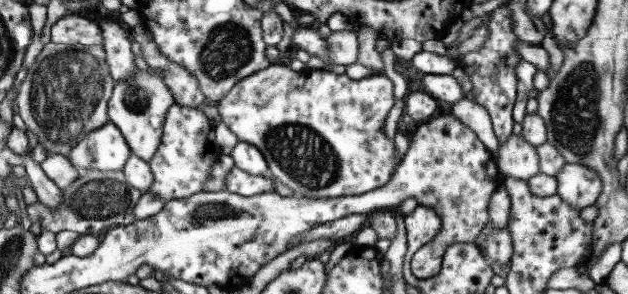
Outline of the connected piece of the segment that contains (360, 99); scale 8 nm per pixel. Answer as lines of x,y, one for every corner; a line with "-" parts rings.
280,61
270,64
267,68
254,72
249,76
240,80
231,88
231,90
223,96
221,101
217,102
216,107
221,115
221,122
226,124
231,132
234,132
239,139
253,146
256,146
267,160
269,173
273,174
283,184
286,184
294,194
298,197
313,198
335,198
340,196
360,195
364,192
381,188
393,176
395,164
395,143
384,132
386,127
386,118
395,103
393,97
393,83
385,74
378,73
361,80
353,80
346,73
337,74
335,72
326,71
325,69
309,69
303,71
293,71
288,63

